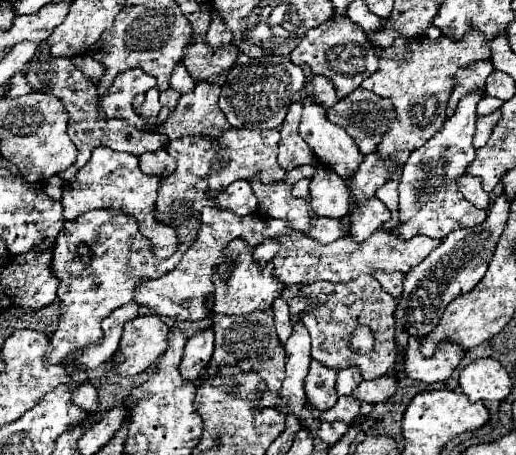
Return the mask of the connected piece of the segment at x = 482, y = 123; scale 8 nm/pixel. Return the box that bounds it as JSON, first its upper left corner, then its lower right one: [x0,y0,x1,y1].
[473,111,499,149]

